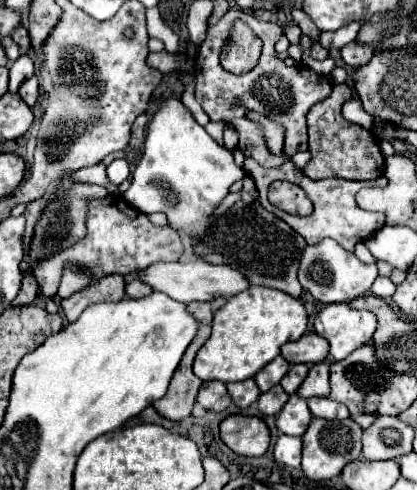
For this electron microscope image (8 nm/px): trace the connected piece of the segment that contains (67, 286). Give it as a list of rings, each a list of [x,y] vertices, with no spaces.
[[[67,269],[65,275],[63,275],[63,279],[61,279],[61,285],[59,285],[57,297],[65,299],[67,295],[77,293],[77,291],[81,291],[83,287],[87,287],[87,285],[91,285],[91,283],[93,283],[93,281],[91,281],[87,275],[81,275],[81,273],[73,271],[73,269]]]

